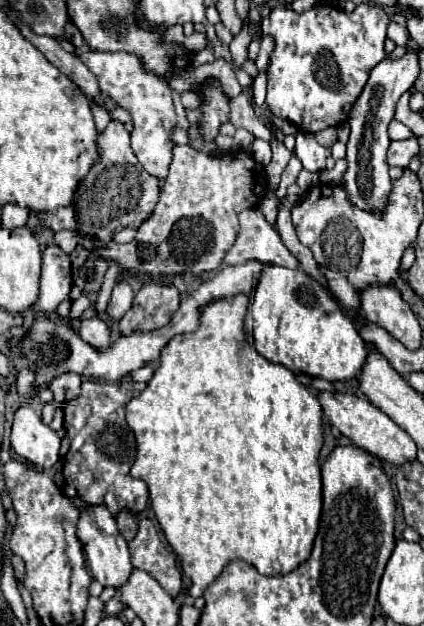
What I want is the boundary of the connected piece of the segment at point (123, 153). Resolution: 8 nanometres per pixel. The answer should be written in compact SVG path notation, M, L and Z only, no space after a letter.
M110 121L98 135L100 161L88 171L86 179L78 185L74 201L68 207L60 207L56 213L38 213L40 225L52 233L60 229L72 229L82 235L96 237L100 241L112 241L112 237L124 227L140 227L156 207L160 195L160 181L148 175L130 149L130 133L122 123Z

